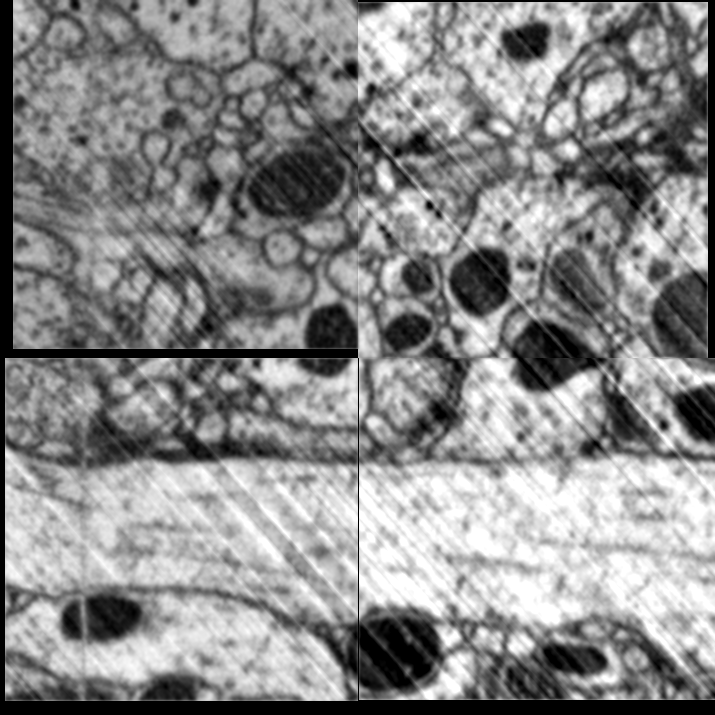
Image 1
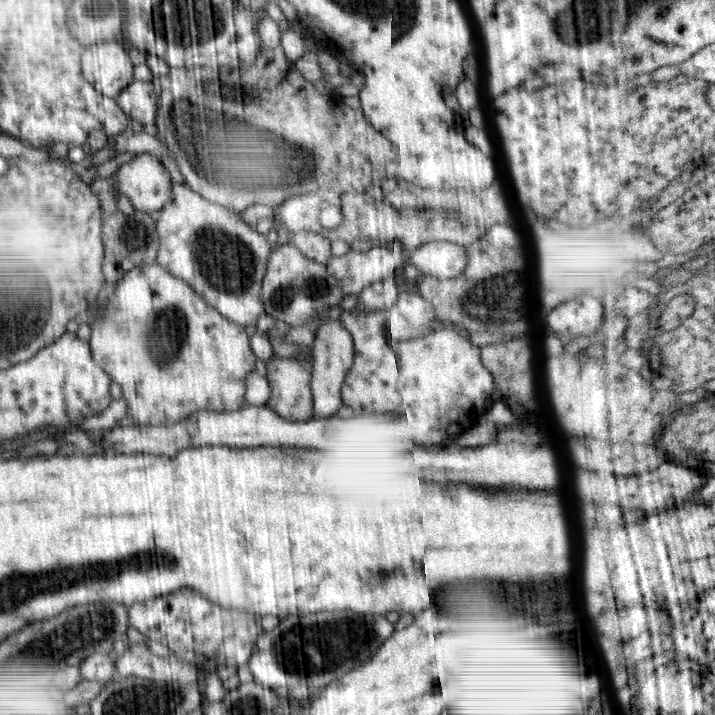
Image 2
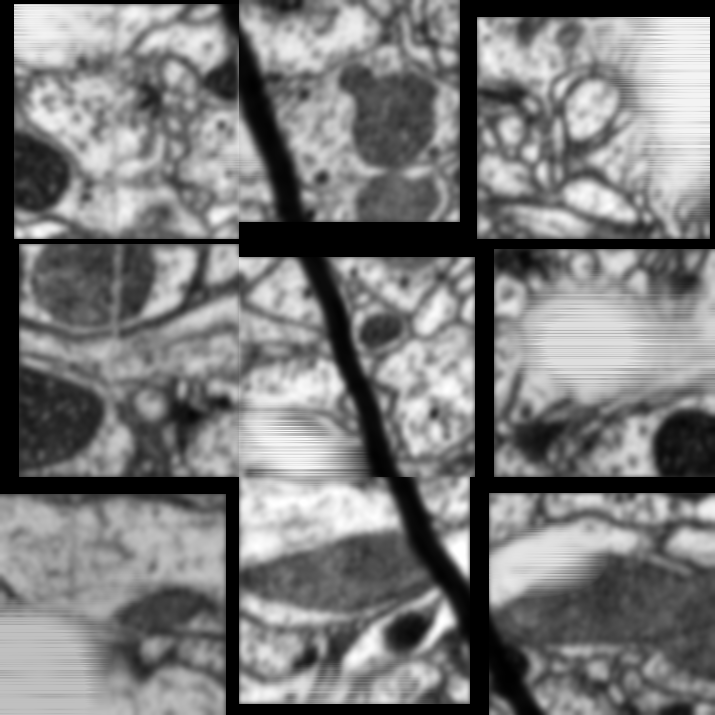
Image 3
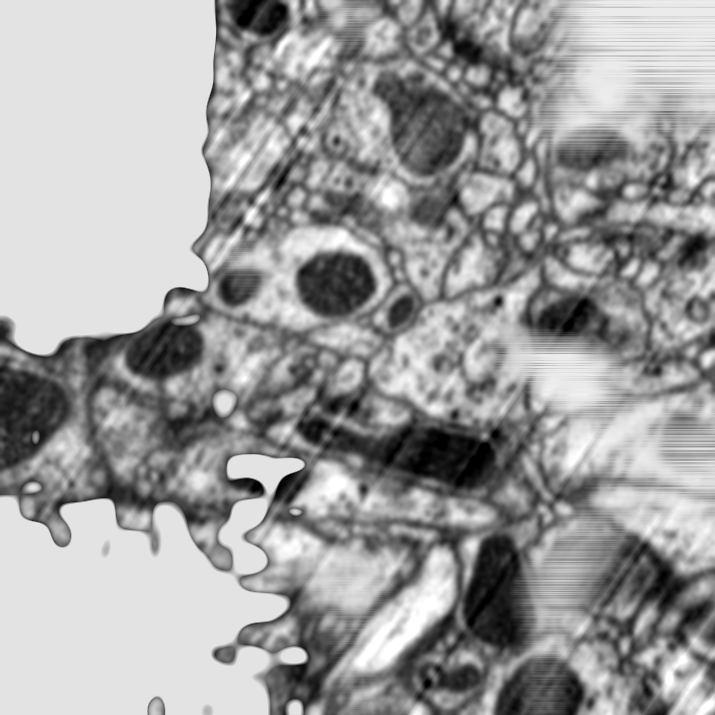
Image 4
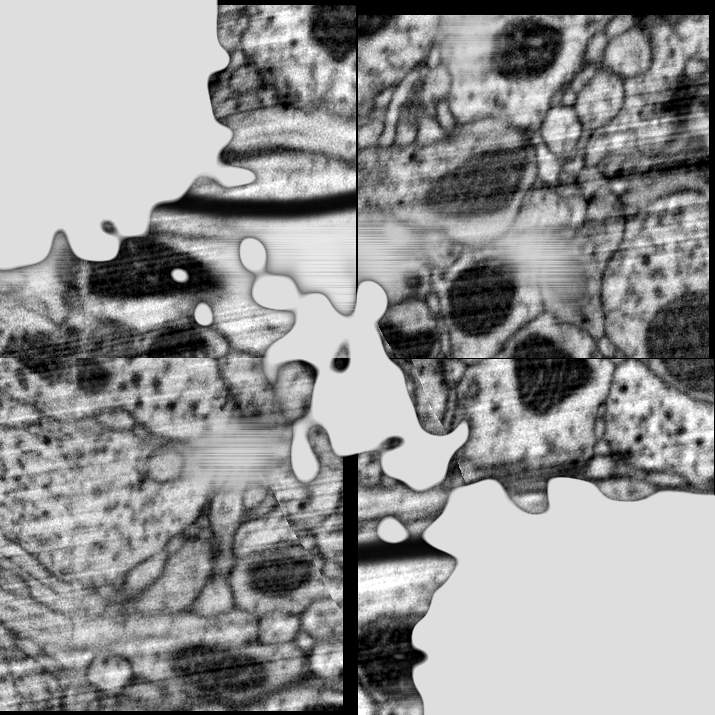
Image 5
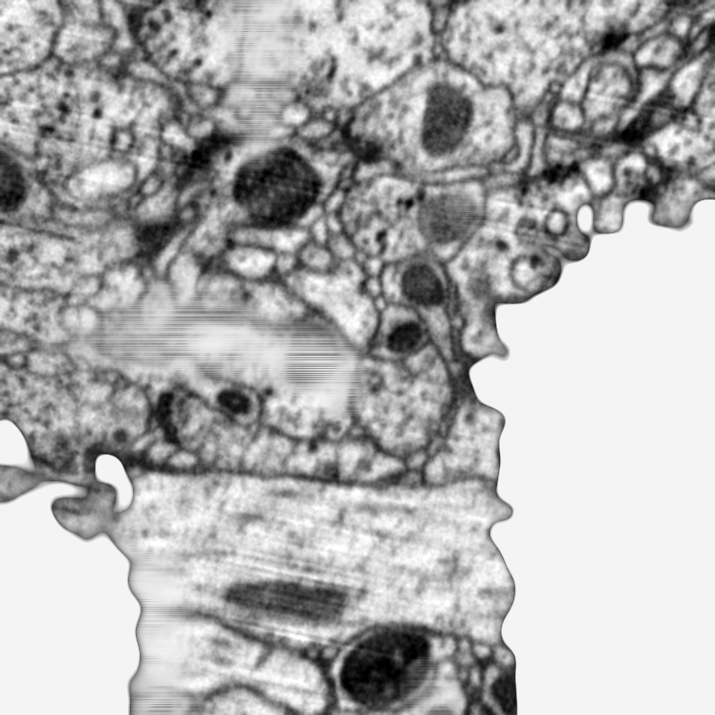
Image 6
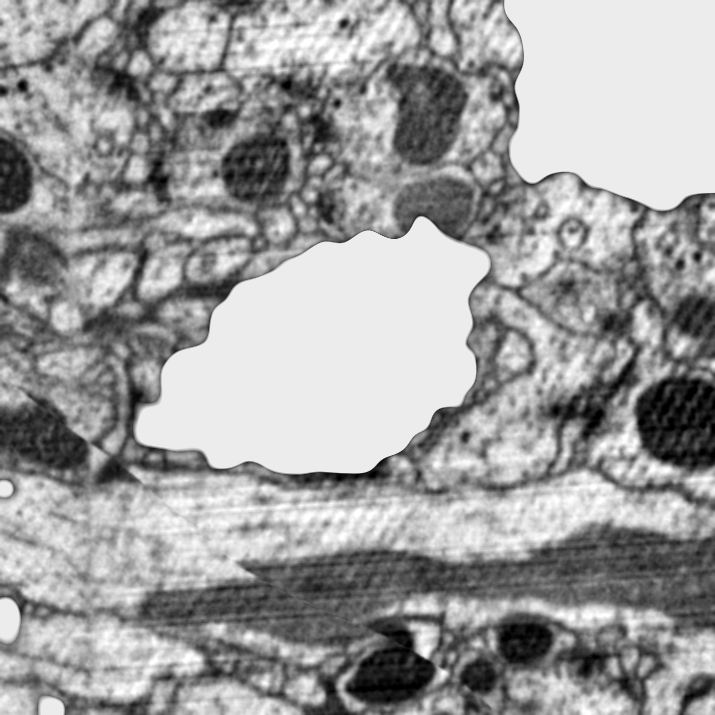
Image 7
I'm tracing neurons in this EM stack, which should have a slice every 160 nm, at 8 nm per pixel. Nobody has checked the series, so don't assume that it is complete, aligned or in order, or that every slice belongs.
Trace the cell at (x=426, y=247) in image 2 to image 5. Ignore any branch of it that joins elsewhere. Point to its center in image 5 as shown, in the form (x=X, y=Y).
(x=278, y=629)

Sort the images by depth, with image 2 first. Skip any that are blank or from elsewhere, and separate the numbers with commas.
2, 5, 1, 6, 7, 3, 4

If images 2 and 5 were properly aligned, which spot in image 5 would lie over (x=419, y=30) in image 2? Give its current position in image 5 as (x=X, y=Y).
(x=296, y=370)

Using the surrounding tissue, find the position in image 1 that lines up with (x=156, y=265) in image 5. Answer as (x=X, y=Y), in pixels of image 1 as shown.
(x=156, y=621)

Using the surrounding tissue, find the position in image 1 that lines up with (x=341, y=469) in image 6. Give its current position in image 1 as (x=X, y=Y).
(x=345, y=455)

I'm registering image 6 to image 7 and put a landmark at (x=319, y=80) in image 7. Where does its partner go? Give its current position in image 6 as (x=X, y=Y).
(x=329, y=88)

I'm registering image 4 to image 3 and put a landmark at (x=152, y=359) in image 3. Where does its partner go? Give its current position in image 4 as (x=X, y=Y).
(x=119, y=360)

